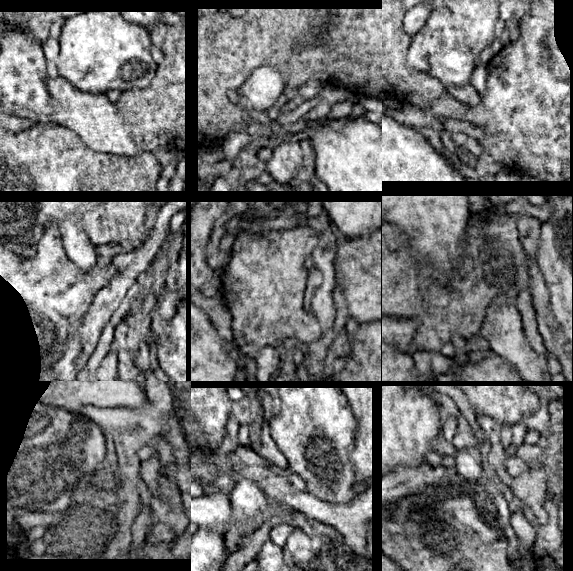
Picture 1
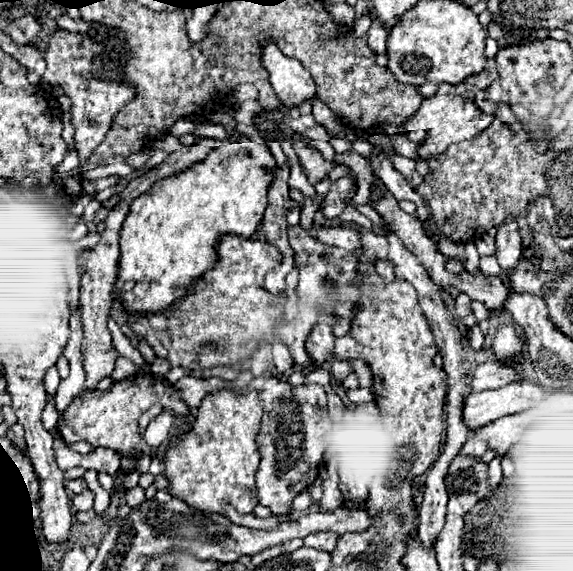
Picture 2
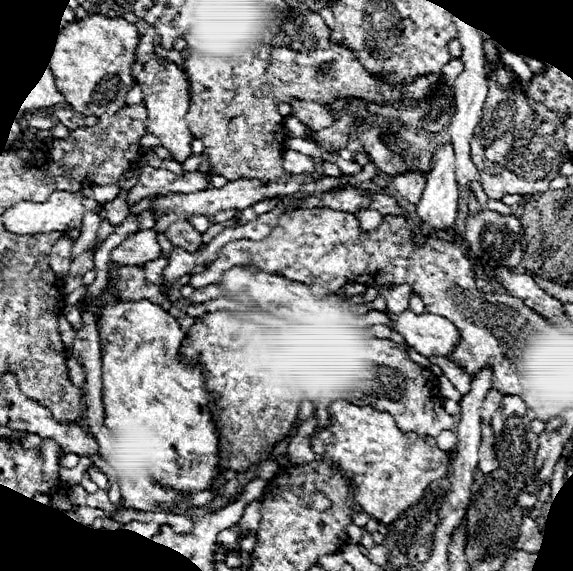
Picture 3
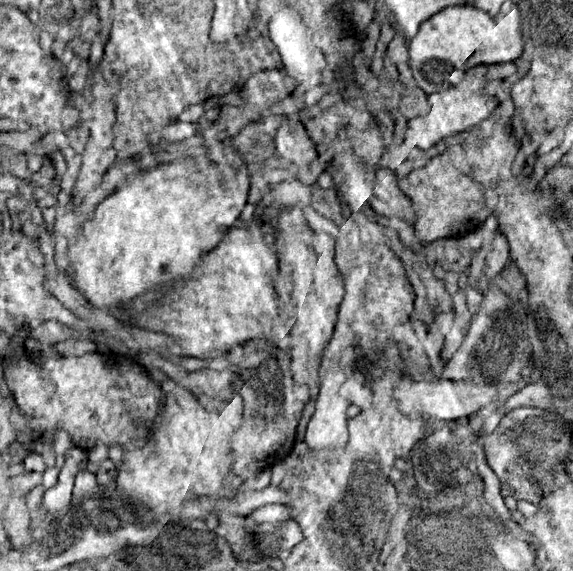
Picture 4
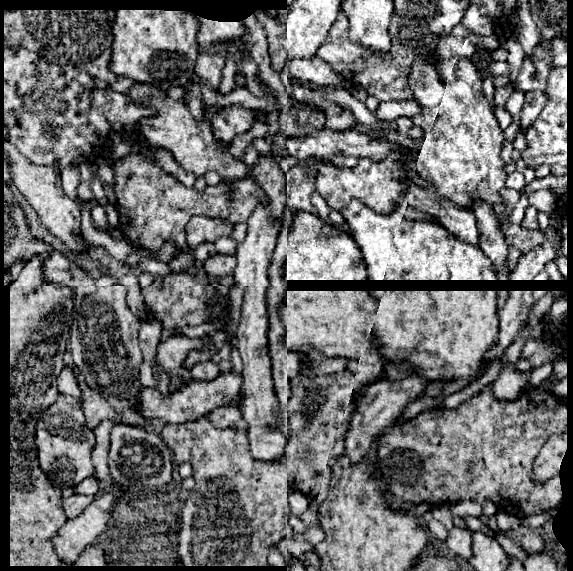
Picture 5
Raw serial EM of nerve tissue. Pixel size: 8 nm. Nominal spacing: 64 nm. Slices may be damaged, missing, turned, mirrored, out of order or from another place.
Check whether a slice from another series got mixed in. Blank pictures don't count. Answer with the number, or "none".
none

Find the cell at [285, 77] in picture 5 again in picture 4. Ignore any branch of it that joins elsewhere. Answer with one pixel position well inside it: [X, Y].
[293, 105]

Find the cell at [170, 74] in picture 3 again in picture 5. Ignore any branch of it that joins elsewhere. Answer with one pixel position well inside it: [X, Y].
[190, 142]

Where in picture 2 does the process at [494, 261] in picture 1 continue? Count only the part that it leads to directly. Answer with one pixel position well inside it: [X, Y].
[222, 322]

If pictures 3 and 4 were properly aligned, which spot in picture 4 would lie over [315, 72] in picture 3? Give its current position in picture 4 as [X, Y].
[538, 239]

